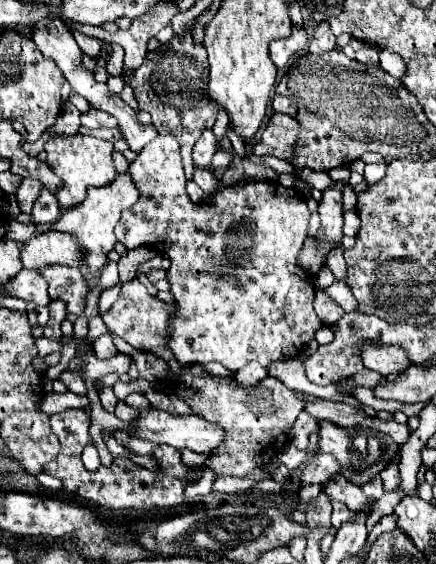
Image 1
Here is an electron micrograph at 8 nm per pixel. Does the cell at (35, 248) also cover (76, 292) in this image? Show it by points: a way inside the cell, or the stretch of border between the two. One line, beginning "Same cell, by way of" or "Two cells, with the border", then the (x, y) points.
Two cells, with the border (37, 270), (43, 266), (52, 266), (53, 264), (58, 264), (73, 267), (81, 271), (84, 271)

